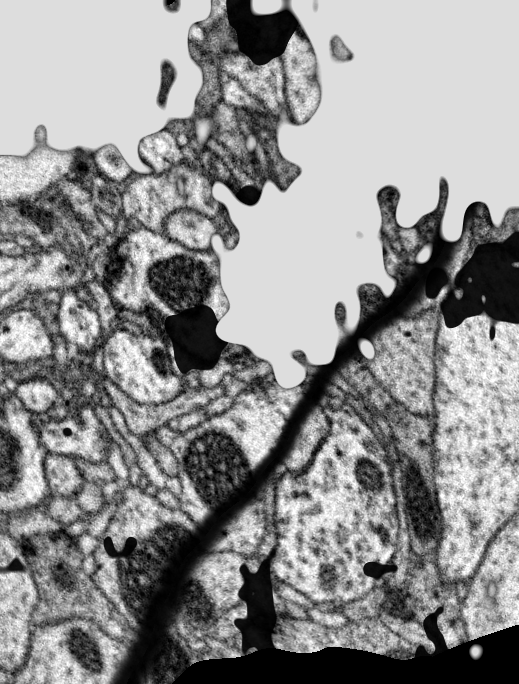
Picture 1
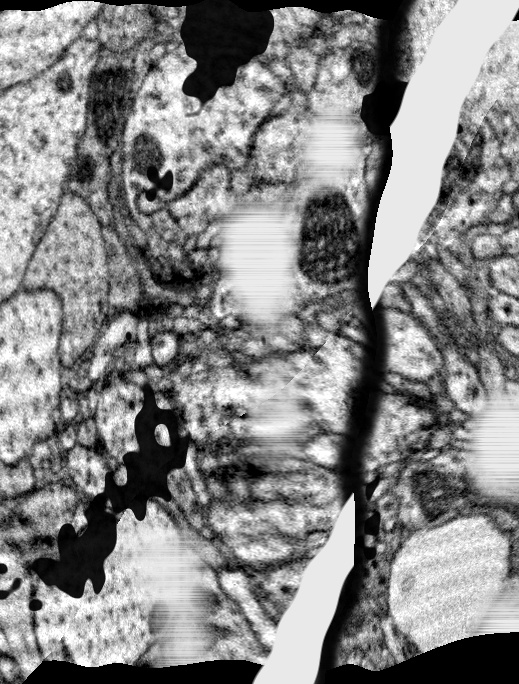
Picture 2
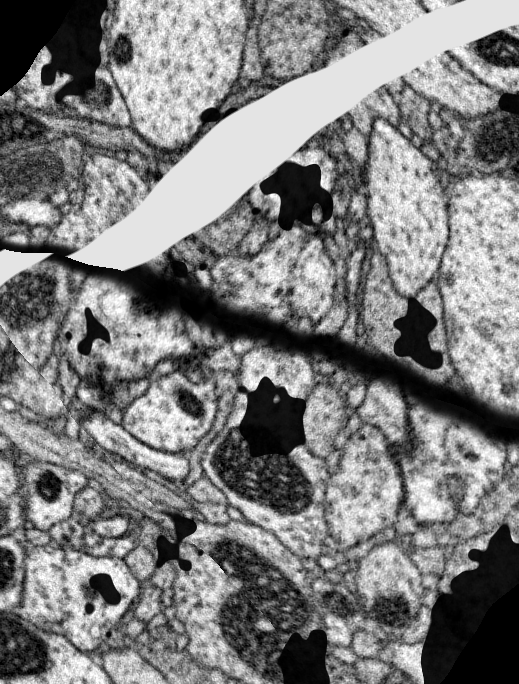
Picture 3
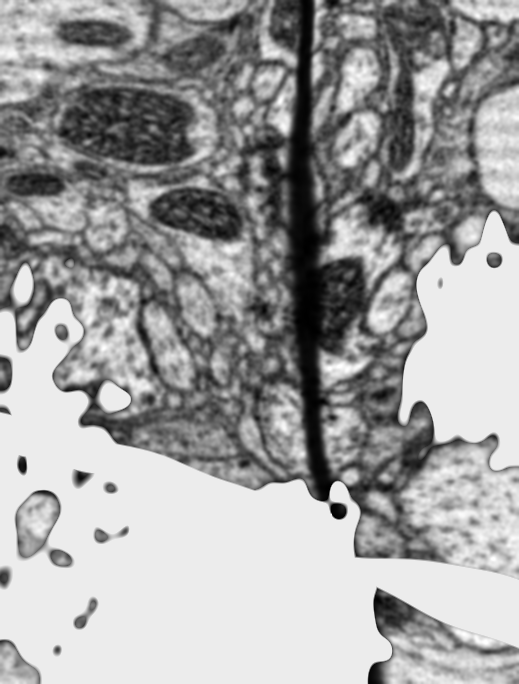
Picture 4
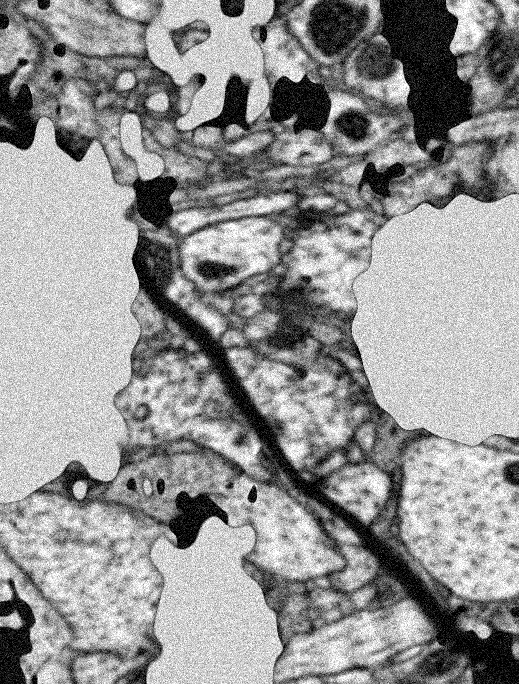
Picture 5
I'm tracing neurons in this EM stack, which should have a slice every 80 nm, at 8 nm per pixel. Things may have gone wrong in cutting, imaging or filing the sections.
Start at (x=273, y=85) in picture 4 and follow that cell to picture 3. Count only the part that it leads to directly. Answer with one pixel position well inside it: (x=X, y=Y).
(x=142, y=563)

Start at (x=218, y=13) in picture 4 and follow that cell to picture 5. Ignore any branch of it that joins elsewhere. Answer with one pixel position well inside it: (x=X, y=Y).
(x=71, y=5)

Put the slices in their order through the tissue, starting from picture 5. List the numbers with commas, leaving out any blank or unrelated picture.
5, 3, 2, 1, 4

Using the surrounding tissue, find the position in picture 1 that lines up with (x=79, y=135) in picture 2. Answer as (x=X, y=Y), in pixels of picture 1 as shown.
(x=441, y=480)

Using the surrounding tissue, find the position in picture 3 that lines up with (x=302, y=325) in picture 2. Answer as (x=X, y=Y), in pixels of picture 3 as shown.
(x=233, y=379)

